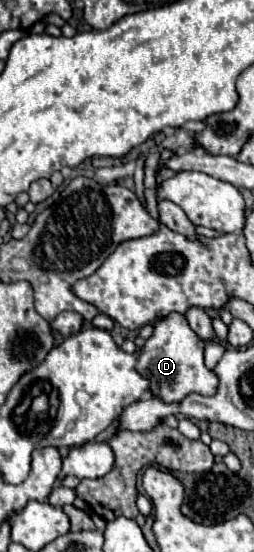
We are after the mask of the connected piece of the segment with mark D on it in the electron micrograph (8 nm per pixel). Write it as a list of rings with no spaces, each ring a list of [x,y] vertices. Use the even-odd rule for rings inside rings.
[[[170,313],[154,325],[154,333],[146,339],[138,355],[136,371],[150,381],[150,393],[158,395],[164,403],[180,403],[186,395],[214,395],[218,377],[204,365],[204,341],[190,329],[184,315]]]

